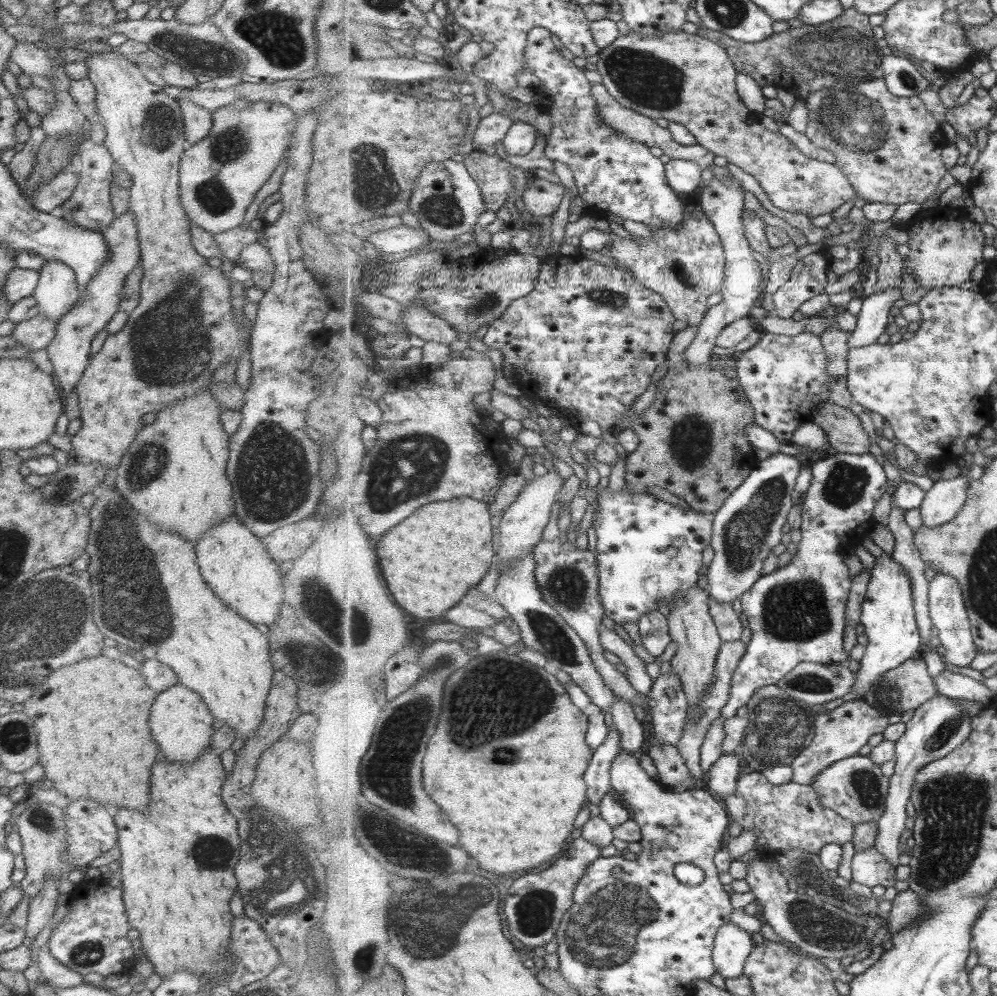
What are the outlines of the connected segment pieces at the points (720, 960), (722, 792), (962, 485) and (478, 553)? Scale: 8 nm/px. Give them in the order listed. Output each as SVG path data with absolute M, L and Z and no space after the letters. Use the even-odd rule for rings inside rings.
M733 922L722 926L714 948L714 964L720 976L725 979L743 975L755 947L752 934L743 927Z
M724 753L712 764L709 772L706 772L704 787L721 802L737 788L738 778L742 775L739 760L737 756Z
M958 476L952 480L934 479L921 505L924 526L933 528L951 522L967 504L970 480Z
M453 498L449 502L433 502L417 510L411 518L403 520L401 526L391 528L379 540L379 562L383 576L387 578L395 600L415 614L417 619L435 618L457 606L463 596L485 578L497 554L495 535L491 526L489 505L476 498Z

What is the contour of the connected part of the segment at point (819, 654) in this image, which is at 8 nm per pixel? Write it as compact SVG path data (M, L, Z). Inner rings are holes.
M871 453L827 456L817 461L812 467L813 479L801 507L801 535L798 551L784 567L763 575L751 590L741 596L741 605L748 620L751 638L746 647L745 656L739 663L735 675L731 698L723 708L721 716L725 720L734 718L738 708L747 706L757 690L765 686L779 685L779 682L802 662L817 664L844 663L849 660L849 652L844 647L845 612L849 602L849 592L853 577L839 551L848 550L849 536L859 531L863 534L873 525L873 510L877 502L885 496L888 489L888 477L885 468Z

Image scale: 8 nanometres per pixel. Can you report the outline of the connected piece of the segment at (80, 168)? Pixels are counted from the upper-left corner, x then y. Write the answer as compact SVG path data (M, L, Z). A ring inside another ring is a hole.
M87 144L72 161L72 168L78 176L75 190L66 202L57 209L56 216L61 219L73 219L80 228L101 232L113 222L110 186L116 164L105 145Z

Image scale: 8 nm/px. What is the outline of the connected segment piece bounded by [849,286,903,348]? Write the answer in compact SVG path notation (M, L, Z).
M901 286L888 288L878 293L874 292L863 299L861 311L858 313L858 326L853 334L850 334L850 348L877 343L877 338L887 330L893 304L901 299L903 299Z

